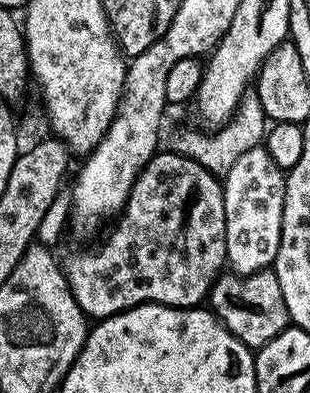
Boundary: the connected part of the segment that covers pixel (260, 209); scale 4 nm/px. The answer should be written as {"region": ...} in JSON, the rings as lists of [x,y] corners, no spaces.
{"region":[[[260,144],[237,156],[226,177],[222,179],[225,200],[225,244],[227,245],[226,265],[237,274],[255,274],[275,265],[277,248],[281,244],[281,212],[285,208],[285,172],[269,156],[266,145]]]}

